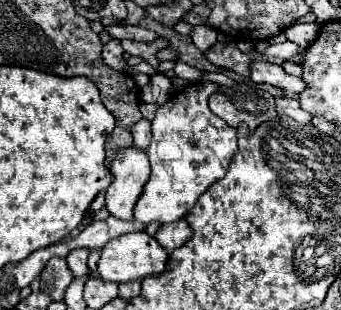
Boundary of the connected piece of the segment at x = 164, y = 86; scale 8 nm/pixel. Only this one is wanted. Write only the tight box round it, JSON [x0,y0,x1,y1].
[141,73,173,105]

